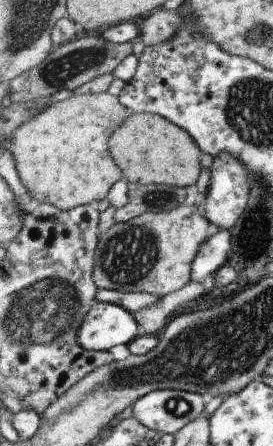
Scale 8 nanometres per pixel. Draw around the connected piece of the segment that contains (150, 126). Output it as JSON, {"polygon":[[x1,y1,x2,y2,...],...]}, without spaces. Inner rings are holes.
{"polygon":[[132,113,131,120,110,138,111,154,131,182,167,185,179,188,195,185,201,178,201,154,197,141,189,132,159,114]]}

